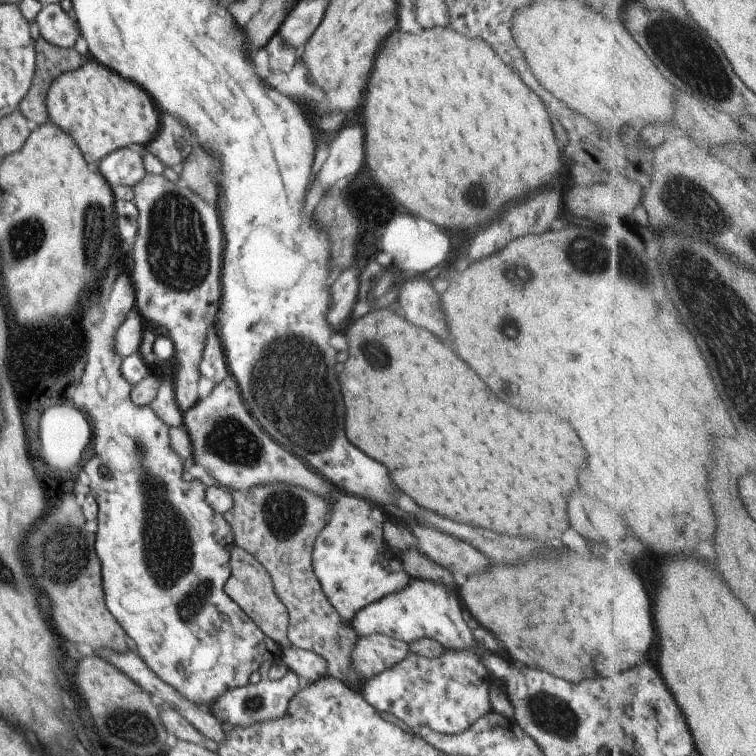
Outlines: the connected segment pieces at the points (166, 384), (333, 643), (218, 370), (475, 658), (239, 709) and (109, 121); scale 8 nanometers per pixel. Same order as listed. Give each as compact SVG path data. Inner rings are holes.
M162 375L159 381L159 389L156 398L149 404L154 414L159 416L169 427L183 424L183 411L176 402L176 392L172 376Z
M282 482L254 486L248 492L230 488L227 491L234 500L234 506L223 517L232 528L235 546L250 552L270 573L276 596L288 608L287 636L291 644L316 652L328 664L327 676L345 683L351 689L358 688L360 680L350 664L350 656L359 636L352 624L344 624L342 616L338 616L312 566L316 538L326 526L329 516L328 500L308 492L302 486Z
M210 325L207 331L207 343L200 361L200 372L214 384L224 380L230 372L225 359L223 346L216 332L216 325Z
M475 625L472 634L474 634L478 646L482 648L482 656L478 656L478 652L472 652L468 648L466 650L445 650L440 656L434 658L409 653L402 662L388 668L386 672L372 676L368 682L364 681L361 694L366 702L378 712L394 714L396 718L405 722L406 726L410 726L415 732L418 726L426 726L436 730L436 732L442 732L442 734L456 734L466 730L484 714L493 710L488 696L492 674L488 672L486 664L482 664L482 658L484 658L484 652L497 653L502 650L502 642L498 640L498 636L494 636L490 630L486 630L482 625Z
M288 668L284 677L278 680L270 680L270 678L266 677L257 684L248 683L246 686L229 690L224 696L214 700L214 704L207 708L207 711L225 729L256 726L256 724L262 724L266 720L278 720L278 718L286 716L290 700L300 692L301 687L298 674Z
M96 59L88 60L78 70L58 76L48 89L46 108L49 120L72 136L91 167L116 150L148 147L144 142L158 130L158 114L148 92L134 82L124 80Z

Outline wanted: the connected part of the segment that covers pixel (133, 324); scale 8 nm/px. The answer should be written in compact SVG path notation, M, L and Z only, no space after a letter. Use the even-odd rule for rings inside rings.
M135 308L130 311L114 336L114 350L122 359L131 354L139 353L145 330L138 314L139 311Z

